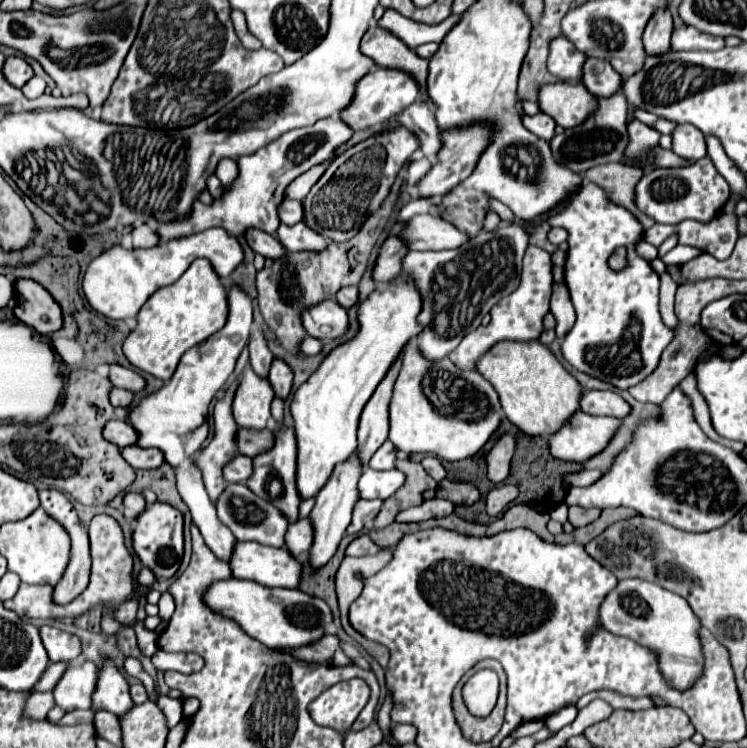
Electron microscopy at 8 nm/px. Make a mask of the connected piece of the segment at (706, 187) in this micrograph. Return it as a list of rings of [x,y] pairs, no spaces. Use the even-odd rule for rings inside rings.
[[[704,157],[690,167],[652,169],[642,175],[642,179],[634,189],[636,207],[648,217],[652,217],[656,223],[678,223],[684,219],[710,223],[716,217],[716,213],[722,211],[728,197],[730,197],[728,181],[714,169],[710,157]]]

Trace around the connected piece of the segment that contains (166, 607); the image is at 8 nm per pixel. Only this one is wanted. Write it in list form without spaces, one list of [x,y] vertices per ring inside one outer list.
[[[168,591],[162,593],[162,597],[158,601],[158,607],[160,607],[160,617],[164,621],[168,621],[172,617],[172,613],[174,613],[174,599],[172,599],[172,595]]]

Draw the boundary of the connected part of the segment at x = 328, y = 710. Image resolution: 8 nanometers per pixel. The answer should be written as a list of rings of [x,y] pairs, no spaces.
[[[352,679],[330,687],[316,701],[310,703],[310,715],[318,725],[348,731],[348,725],[368,703],[370,689],[366,681]]]

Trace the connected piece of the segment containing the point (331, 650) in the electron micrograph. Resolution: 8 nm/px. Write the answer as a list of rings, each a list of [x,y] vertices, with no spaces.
[[[326,635],[322,641],[318,641],[318,645],[310,645],[310,649],[298,649],[298,653],[290,655],[320,665],[354,665],[352,659],[342,651],[340,639],[336,635]]]

